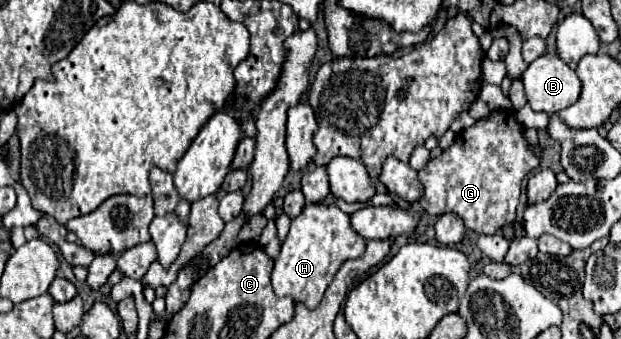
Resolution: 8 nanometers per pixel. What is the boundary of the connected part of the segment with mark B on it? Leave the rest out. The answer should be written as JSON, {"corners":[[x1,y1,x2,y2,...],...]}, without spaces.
{"corners":[[555,52,543,54,523,74,525,96,537,112,561,112,581,96,581,80]]}

